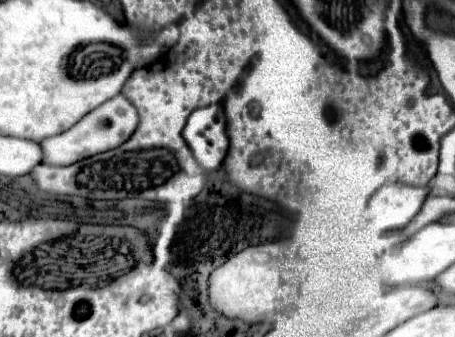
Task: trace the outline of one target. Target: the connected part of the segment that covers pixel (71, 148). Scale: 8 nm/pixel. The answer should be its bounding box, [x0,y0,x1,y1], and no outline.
[40,94,138,166]

